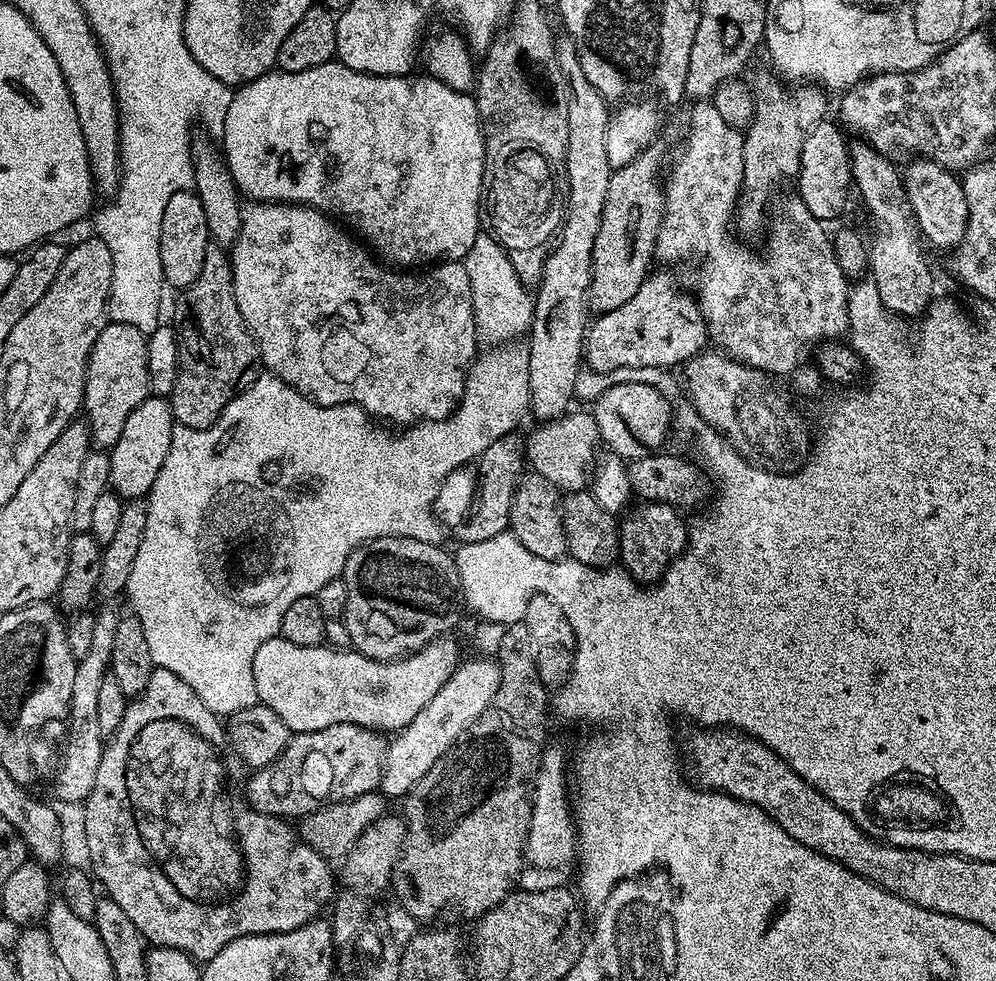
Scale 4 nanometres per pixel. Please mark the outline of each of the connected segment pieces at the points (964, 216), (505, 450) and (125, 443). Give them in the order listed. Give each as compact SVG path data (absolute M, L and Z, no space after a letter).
M923 158L914 160L908 168L905 167L902 175L921 237L930 246L932 244L938 248L948 248L947 250L955 249L965 236L969 222L969 206L961 179L933 160Z
M515 433L492 442L476 461L476 490L467 516L454 528L460 544L483 542L507 531L510 508L524 470L524 444Z
M149 395L136 407L134 414L126 418L126 426L122 426L118 442L108 452L111 491L125 501L147 497L154 486L154 478L158 478L158 470L162 470L162 462L166 462L166 454L170 454L173 423L172 405L165 397Z

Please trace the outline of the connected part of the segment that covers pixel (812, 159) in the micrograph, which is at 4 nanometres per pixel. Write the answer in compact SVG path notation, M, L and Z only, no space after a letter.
M830 120L820 123L803 142L796 194L816 220L829 222L844 210L848 192L852 190L852 167L846 142L839 128Z

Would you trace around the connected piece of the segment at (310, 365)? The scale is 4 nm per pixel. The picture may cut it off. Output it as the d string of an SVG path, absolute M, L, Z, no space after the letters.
M248 202L241 207L240 233L236 243L230 248L234 298L238 302L238 310L242 310L246 326L256 340L263 367L315 404L357 404L369 416L393 420L400 424L396 426L411 426L421 420L445 420L459 406L466 386L468 368L478 355L470 281L463 263L440 262L427 270L393 270L381 263L351 231L343 232L331 219L335 220L327 211L303 204Z

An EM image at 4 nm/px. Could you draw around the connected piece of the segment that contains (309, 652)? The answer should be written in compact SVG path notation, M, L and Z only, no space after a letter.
M279 635L262 642L262 646L258 646L258 654L254 654L254 686L258 690L259 703L274 710L274 714L286 722L289 733L313 732L335 724L353 724L381 734L395 734L406 727L438 694L438 690L442 690L457 665L456 644L452 638L431 640L419 652L387 661L371 660L361 652L331 646L294 646L294 642L286 642Z

